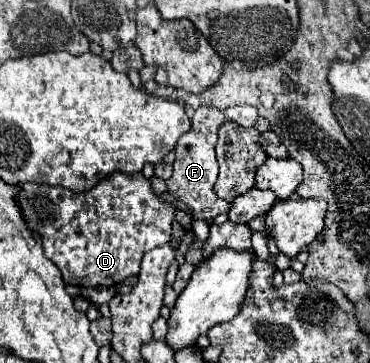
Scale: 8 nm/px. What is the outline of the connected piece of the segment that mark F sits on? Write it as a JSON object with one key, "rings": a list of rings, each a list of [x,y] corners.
{"rings":[[[238,105],[238,107],[226,107],[226,109],[218,109],[218,107],[198,107],[192,113],[192,129],[182,135],[176,143],[176,161],[174,161],[174,175],[166,181],[168,183],[168,191],[172,195],[176,195],[178,201],[190,205],[192,215],[196,219],[214,219],[220,213],[228,213],[230,203],[220,199],[212,187],[216,183],[218,177],[218,161],[214,161],[214,147],[216,147],[216,139],[218,139],[218,129],[222,123],[232,121],[240,127],[252,127],[258,119],[258,109],[250,107],[250,105]]]}

